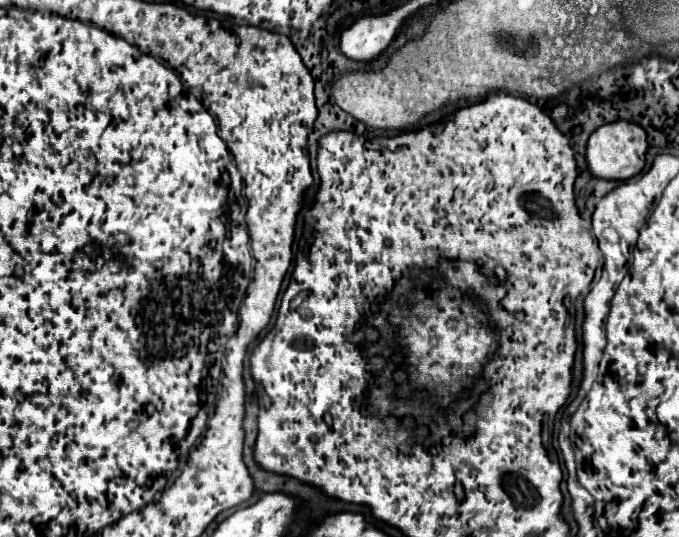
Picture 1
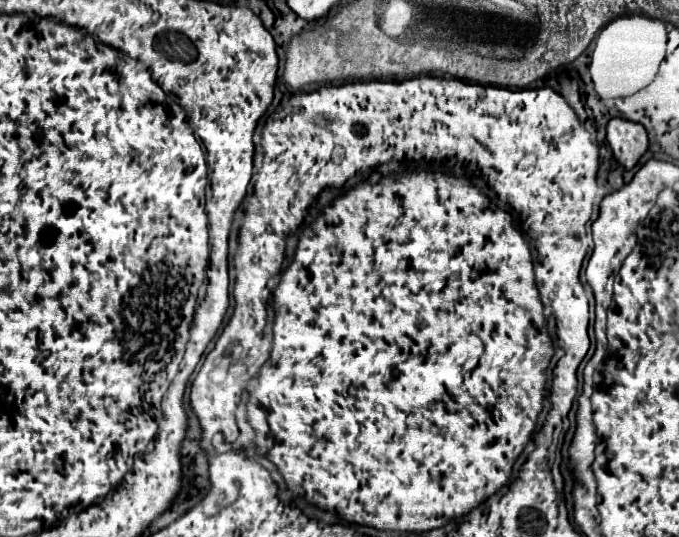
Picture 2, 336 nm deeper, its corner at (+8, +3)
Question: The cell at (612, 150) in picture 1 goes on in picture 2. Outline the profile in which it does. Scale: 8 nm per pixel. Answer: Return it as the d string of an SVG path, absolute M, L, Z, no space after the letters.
M610 119L606 139L618 163L626 169L632 169L648 149L646 129L640 123L626 119Z

